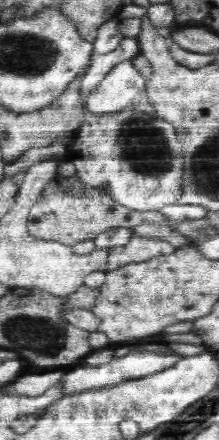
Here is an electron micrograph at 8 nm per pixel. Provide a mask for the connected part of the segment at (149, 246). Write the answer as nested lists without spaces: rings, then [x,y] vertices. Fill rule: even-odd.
[[[133,236],[126,245],[111,247],[104,271],[114,271],[125,265],[148,261],[160,255],[168,255],[174,253],[176,249],[171,243],[160,239],[143,239]]]

